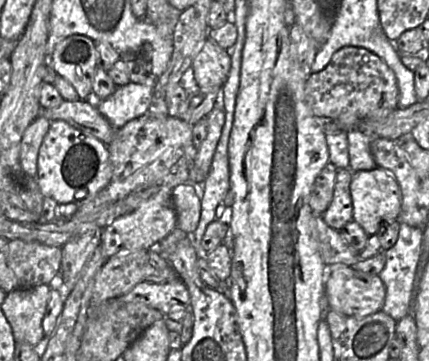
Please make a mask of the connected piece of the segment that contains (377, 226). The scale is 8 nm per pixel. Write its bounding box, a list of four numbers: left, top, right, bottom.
[350,166,401,236]

